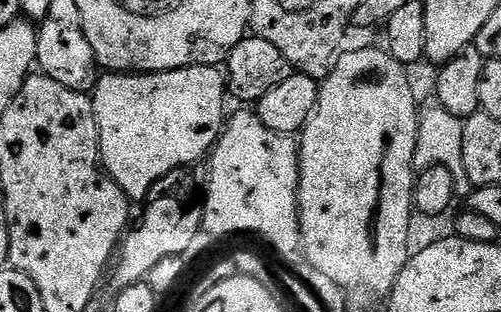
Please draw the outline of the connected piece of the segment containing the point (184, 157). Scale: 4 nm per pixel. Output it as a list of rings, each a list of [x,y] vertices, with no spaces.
[[[192,64],[189,68],[175,68],[169,72],[104,74],[104,77],[98,80],[95,81],[97,84],[94,103],[100,131],[102,167],[126,193],[129,201],[143,201],[153,191],[152,184],[158,183],[159,180],[161,183],[168,173],[192,166],[195,160],[203,161],[215,148],[216,141],[220,139],[220,134],[226,127],[226,76],[219,67]]]

